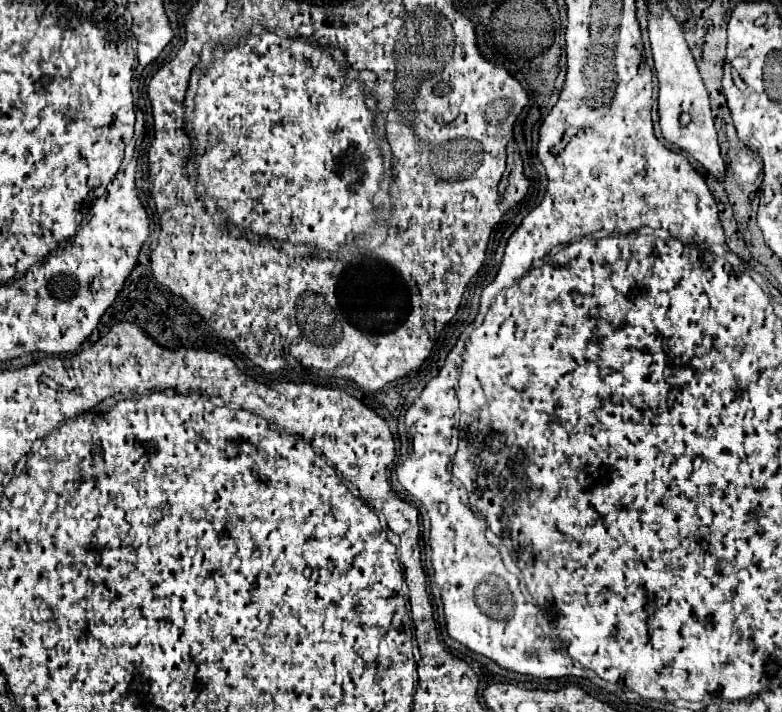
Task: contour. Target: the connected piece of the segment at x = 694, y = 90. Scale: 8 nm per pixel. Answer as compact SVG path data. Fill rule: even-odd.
M652 4L652 14L648 14L648 32L650 32L650 44L654 52L656 72L660 80L660 94L658 94L658 114L660 114L660 128L662 136L676 144L680 150L688 152L692 158L696 158L714 178L724 176L724 160L720 156L716 128L708 104L708 92L704 88L704 82L700 78L700 72L696 68L696 62L684 42L682 26L676 22L676 18L670 14L670 10L664 4ZM688 112L692 116L690 124L680 122L680 114Z

